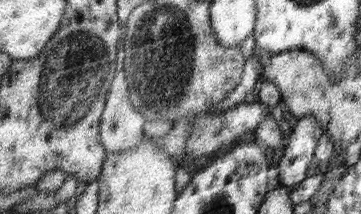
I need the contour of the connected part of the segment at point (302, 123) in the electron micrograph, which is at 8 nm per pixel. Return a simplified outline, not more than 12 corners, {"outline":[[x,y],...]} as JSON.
{"outline":[[314,117],[291,130],[278,179],[293,190],[312,171],[324,129]]}

